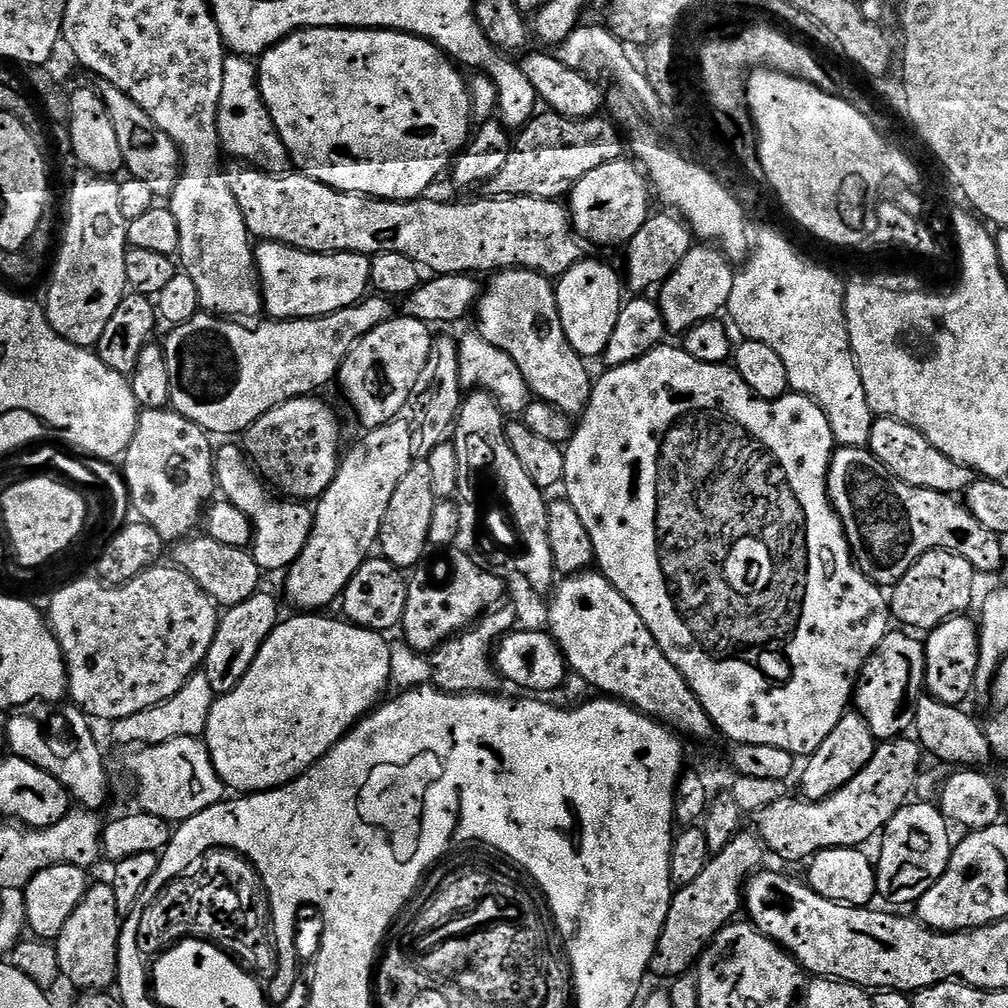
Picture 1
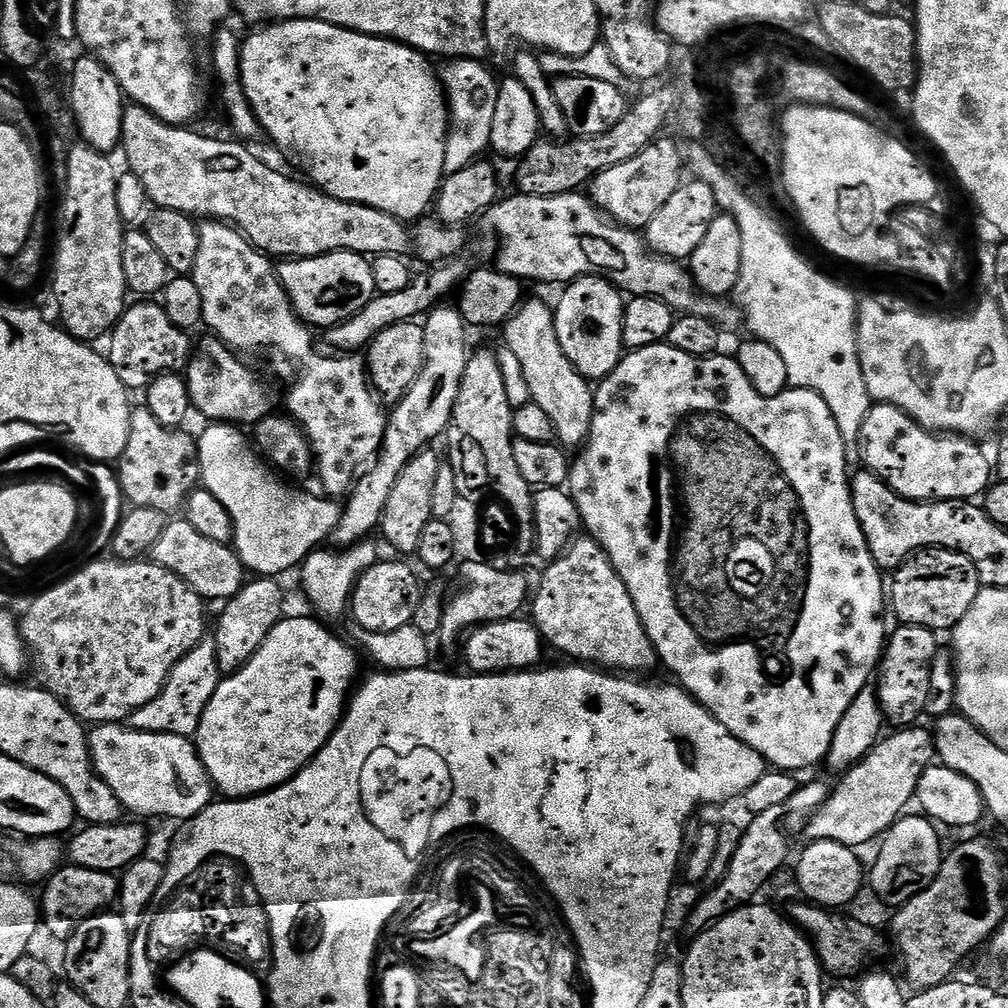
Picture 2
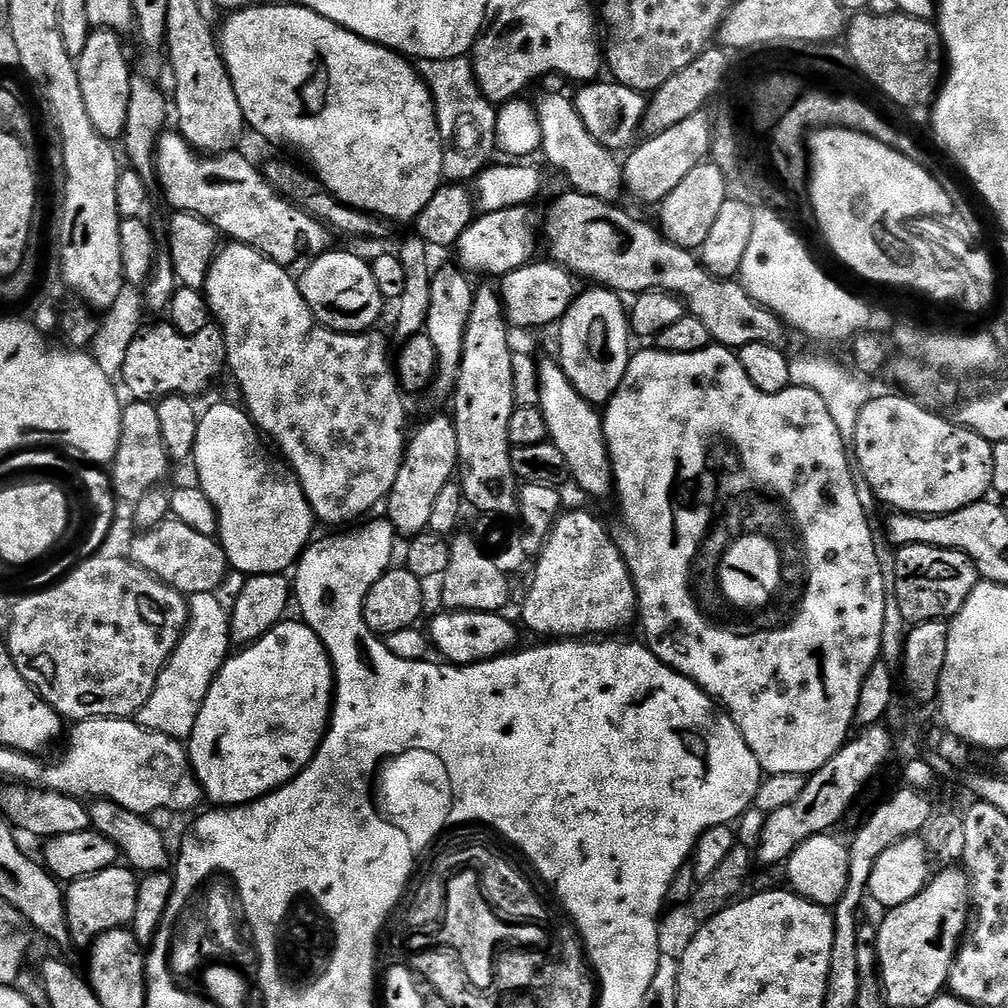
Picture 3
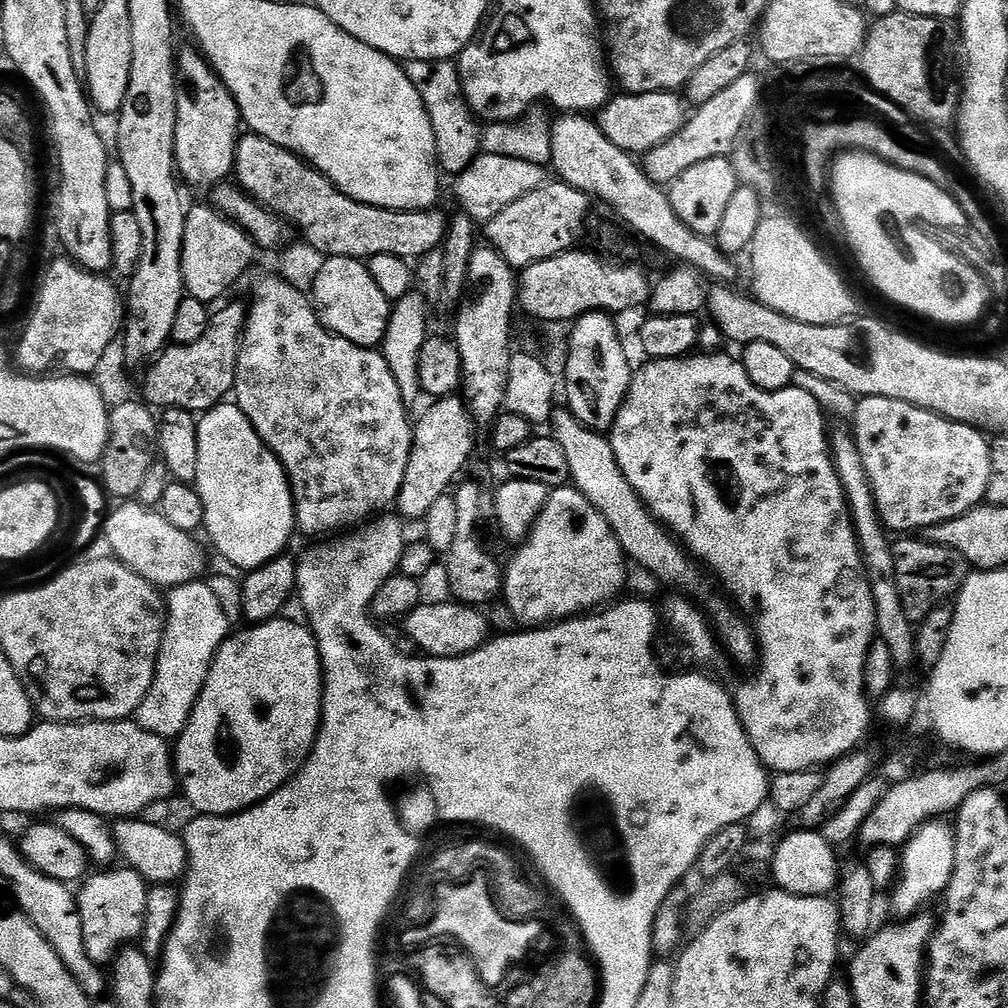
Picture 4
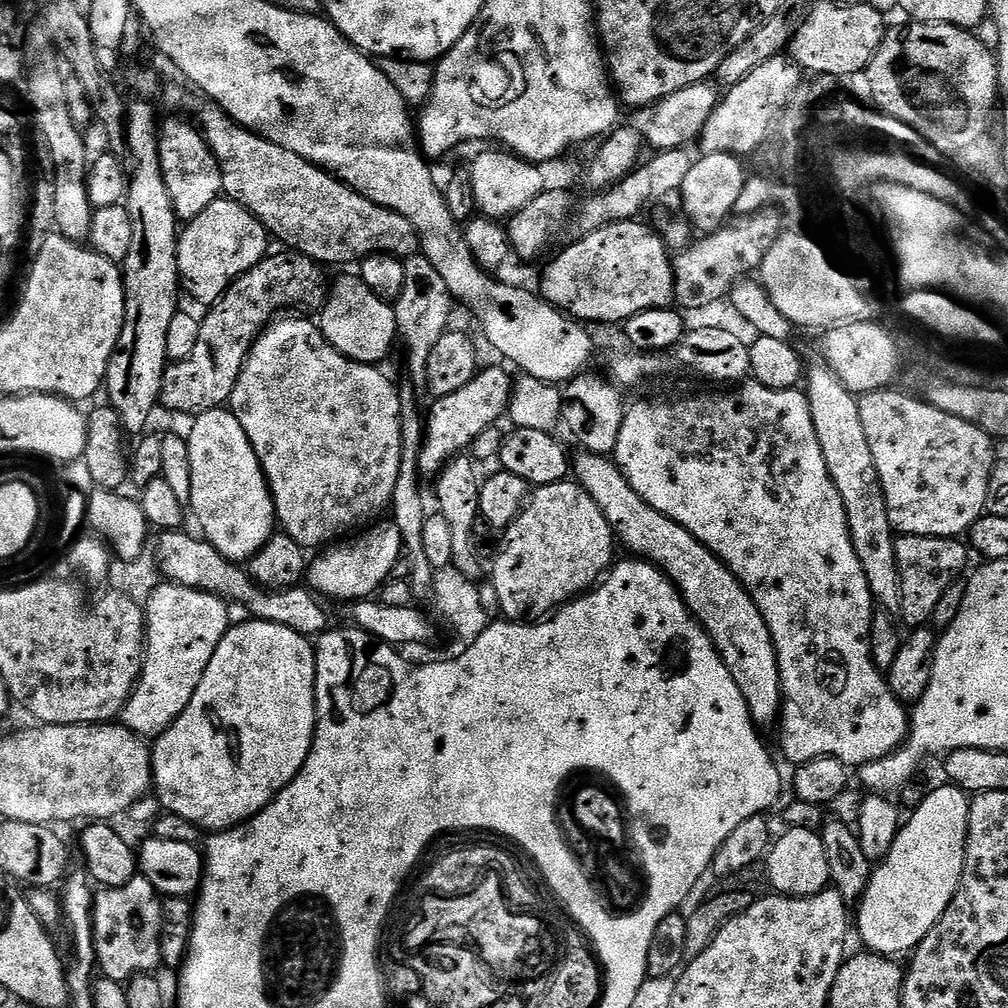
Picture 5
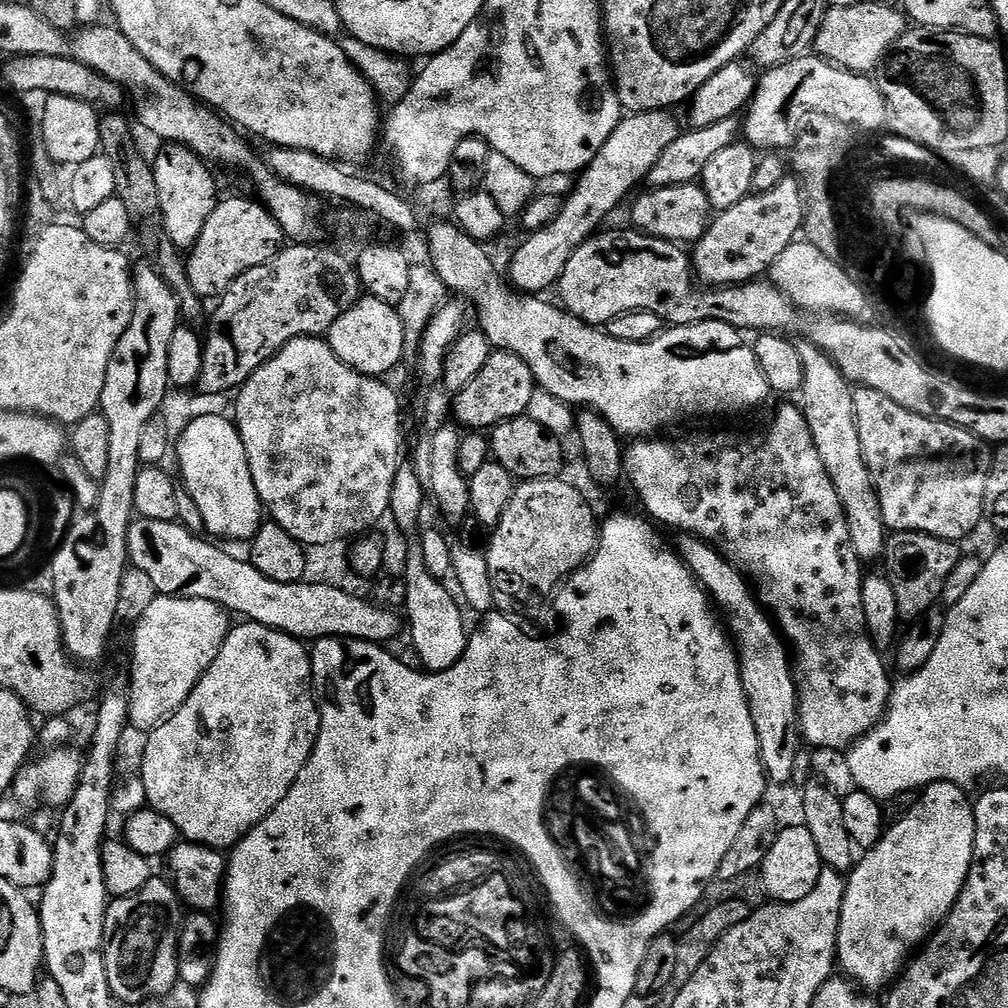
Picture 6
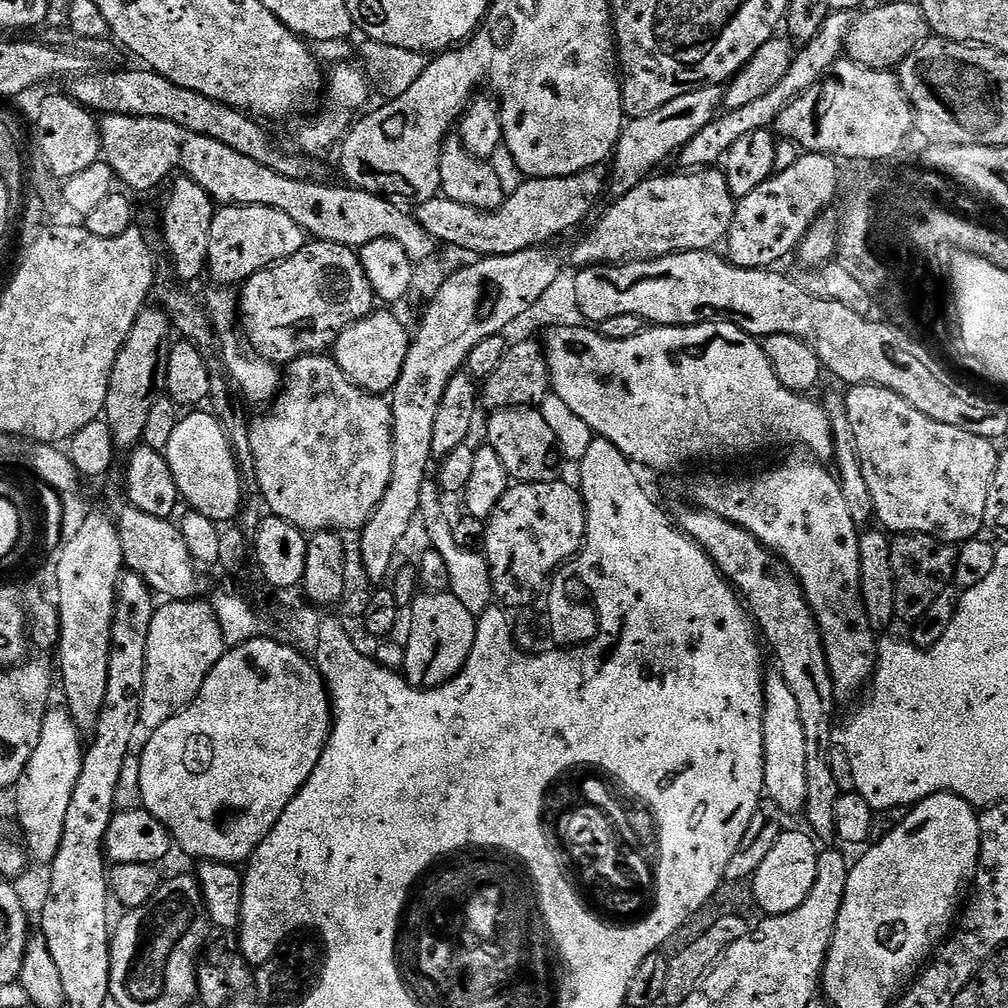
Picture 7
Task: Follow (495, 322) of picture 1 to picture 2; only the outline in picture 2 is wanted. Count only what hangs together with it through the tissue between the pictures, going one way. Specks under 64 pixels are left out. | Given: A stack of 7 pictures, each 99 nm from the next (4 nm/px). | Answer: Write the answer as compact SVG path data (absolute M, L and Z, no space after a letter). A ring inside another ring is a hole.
M530 300L521 303L516 313L508 319L508 323L503 325L503 343L510 350L514 350L518 363L526 374L532 403L542 406L550 422L554 422L556 440L565 449L576 450L583 445L590 434L596 401L594 388L590 381L572 365L570 358L566 358L562 342L558 342L553 309L549 305L547 308L540 300Z

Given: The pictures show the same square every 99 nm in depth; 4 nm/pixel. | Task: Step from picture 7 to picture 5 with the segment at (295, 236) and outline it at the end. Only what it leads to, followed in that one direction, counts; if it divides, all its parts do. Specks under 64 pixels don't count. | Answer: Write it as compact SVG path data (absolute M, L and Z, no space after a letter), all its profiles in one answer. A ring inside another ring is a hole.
M221 198L210 202L198 218L187 221L178 236L178 270L183 287L203 306L219 302L234 281L242 278L269 255L270 234L238 202Z

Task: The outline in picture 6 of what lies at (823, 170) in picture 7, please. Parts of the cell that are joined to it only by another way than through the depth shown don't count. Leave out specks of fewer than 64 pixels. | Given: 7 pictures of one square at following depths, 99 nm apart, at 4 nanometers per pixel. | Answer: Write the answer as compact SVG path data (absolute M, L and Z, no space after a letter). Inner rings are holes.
M785 178L778 182L769 192L753 191L738 206L730 206L730 210L719 213L709 223L707 231L701 240L696 241L690 252L692 267L696 273L696 279L701 285L713 288L722 288L734 284L747 284L769 271L772 263L791 244L797 243L804 227L804 194L801 191L801 181L796 178Z

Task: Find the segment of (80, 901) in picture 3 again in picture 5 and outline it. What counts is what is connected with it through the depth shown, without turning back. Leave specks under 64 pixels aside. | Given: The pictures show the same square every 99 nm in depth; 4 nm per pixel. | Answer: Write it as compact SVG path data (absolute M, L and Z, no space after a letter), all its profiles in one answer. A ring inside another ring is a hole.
M136 875L126 886L101 887L92 901L92 925L96 966L103 979L124 984L133 976L152 974L161 967L164 906L144 876Z

